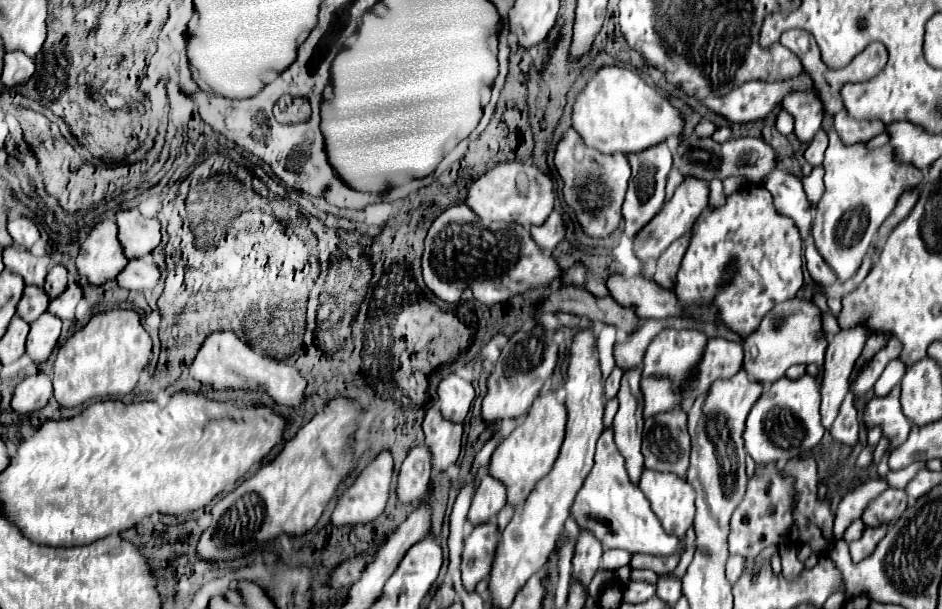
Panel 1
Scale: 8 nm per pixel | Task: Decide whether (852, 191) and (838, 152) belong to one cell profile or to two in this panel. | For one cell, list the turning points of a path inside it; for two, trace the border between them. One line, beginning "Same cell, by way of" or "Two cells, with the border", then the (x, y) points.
Same cell, by way of (840, 170)

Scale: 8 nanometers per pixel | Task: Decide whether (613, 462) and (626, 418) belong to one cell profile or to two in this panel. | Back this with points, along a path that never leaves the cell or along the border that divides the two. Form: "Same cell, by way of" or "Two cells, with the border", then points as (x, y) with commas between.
Two cells, with the border (612, 428), (614, 433), (615, 445), (617, 446), (619, 453), (622, 453), (622, 456), (624, 457), (628, 476), (636, 486), (639, 486)

